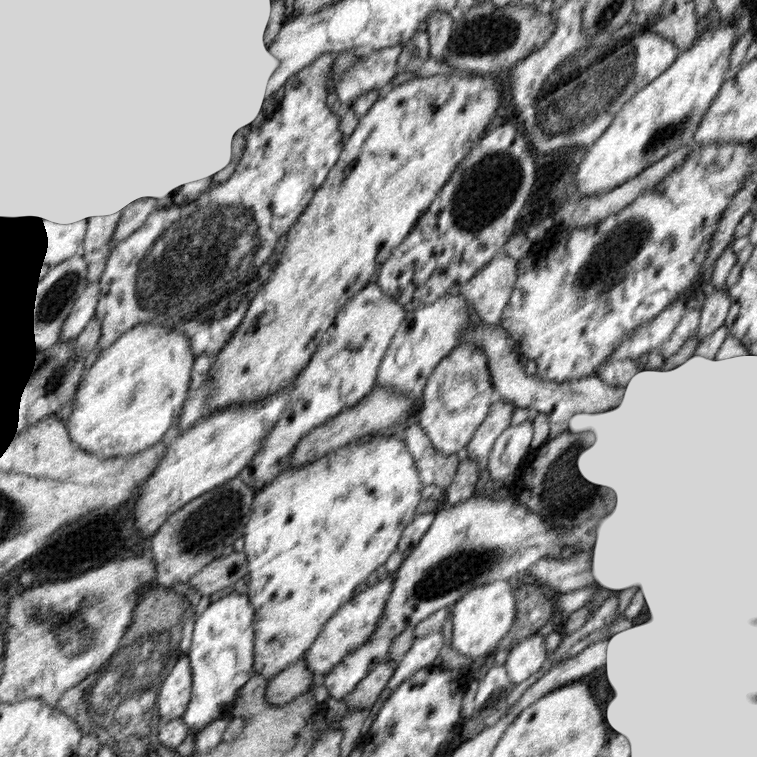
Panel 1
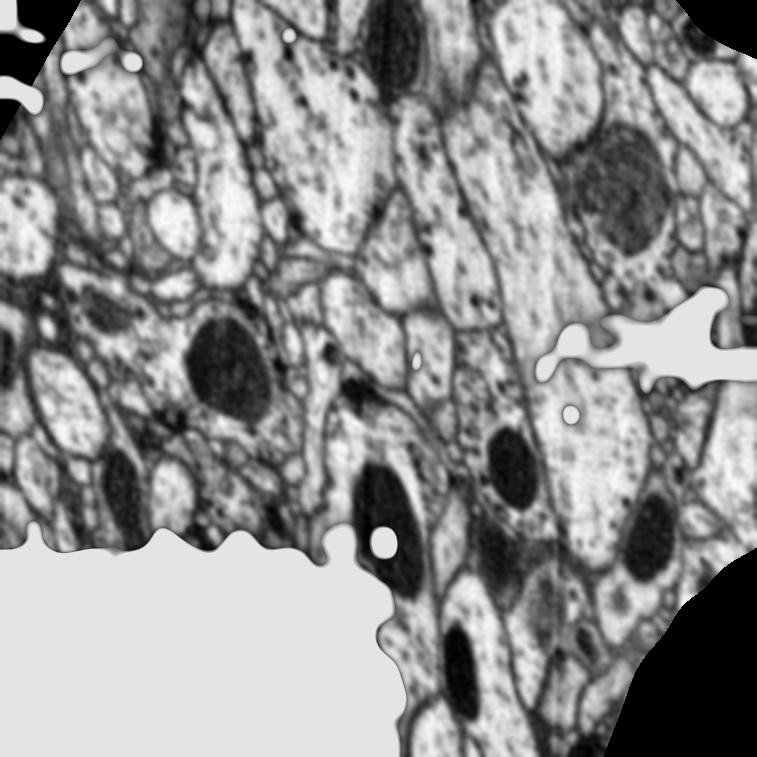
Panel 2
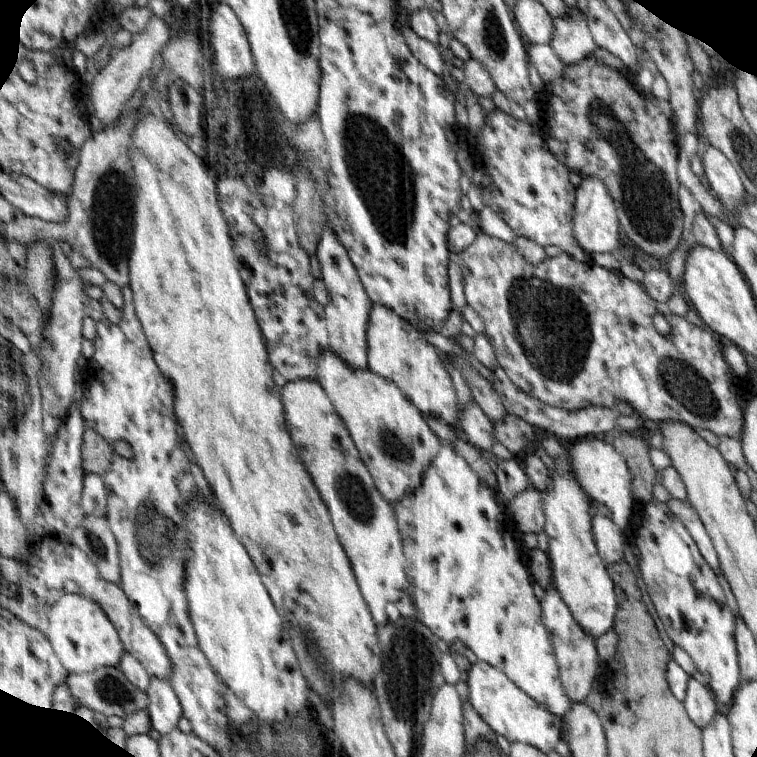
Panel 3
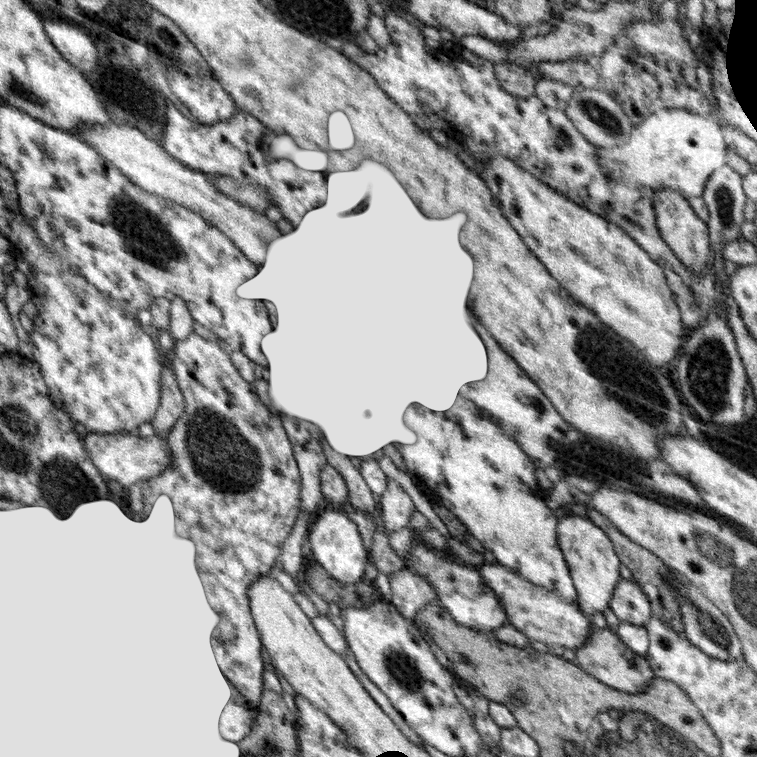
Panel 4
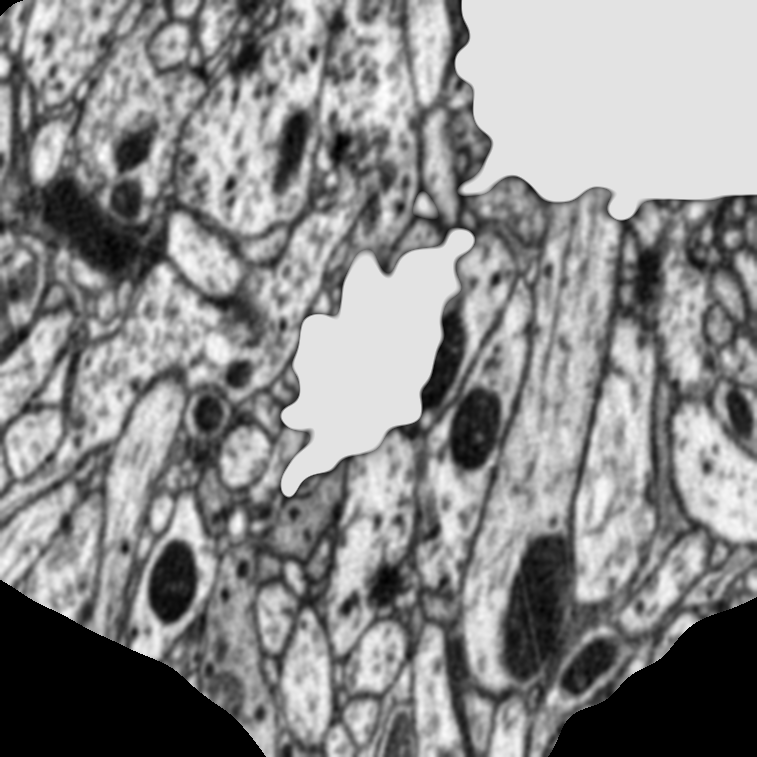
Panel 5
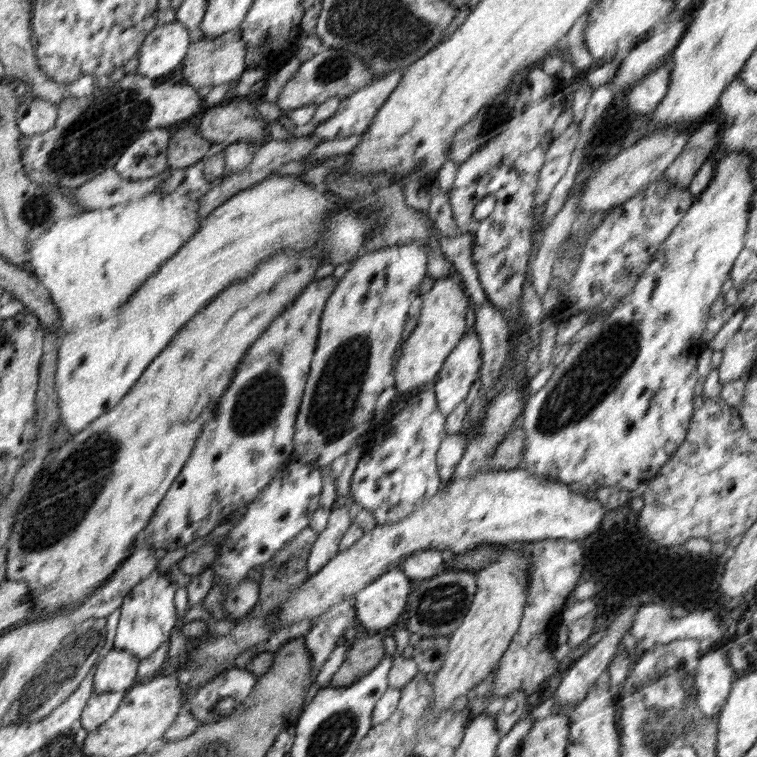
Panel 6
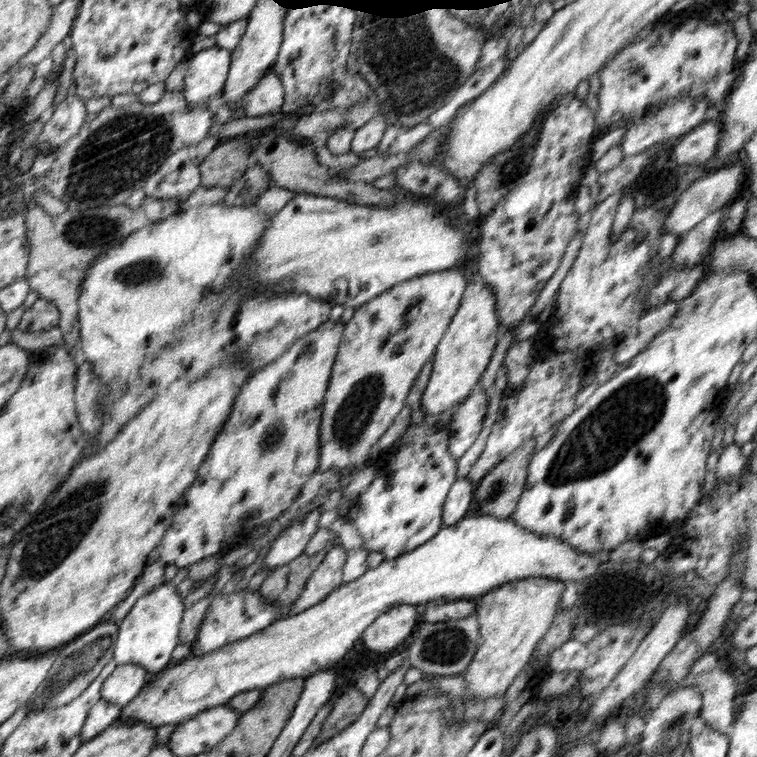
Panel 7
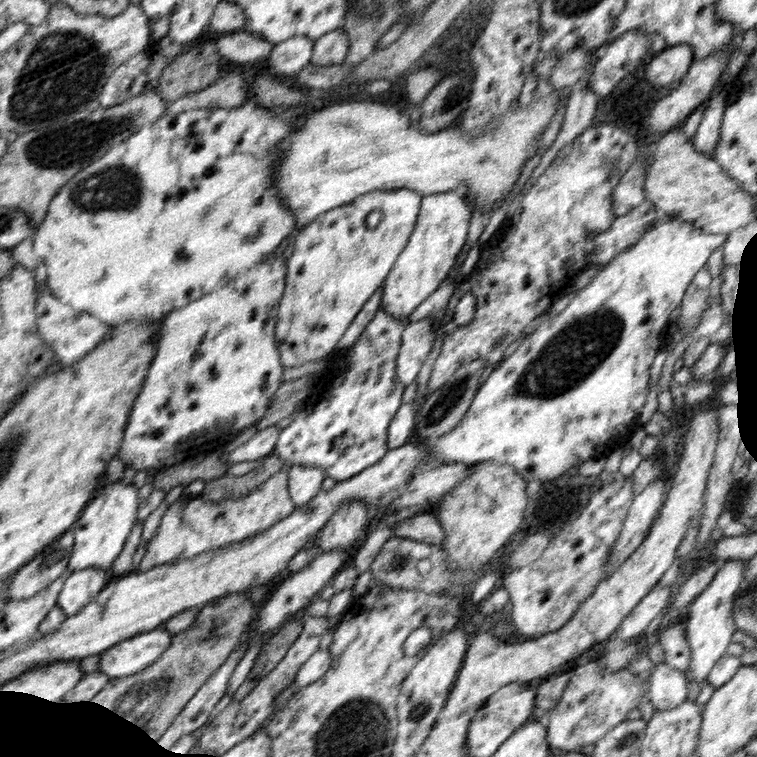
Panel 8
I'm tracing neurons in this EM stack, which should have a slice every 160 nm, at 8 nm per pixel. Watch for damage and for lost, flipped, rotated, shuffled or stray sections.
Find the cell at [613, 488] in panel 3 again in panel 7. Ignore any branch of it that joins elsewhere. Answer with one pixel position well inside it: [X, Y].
[389, 630]

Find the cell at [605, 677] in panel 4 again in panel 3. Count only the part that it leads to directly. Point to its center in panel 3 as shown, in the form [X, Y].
[586, 732]

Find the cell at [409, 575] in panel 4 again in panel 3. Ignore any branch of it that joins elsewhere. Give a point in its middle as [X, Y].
[607, 536]

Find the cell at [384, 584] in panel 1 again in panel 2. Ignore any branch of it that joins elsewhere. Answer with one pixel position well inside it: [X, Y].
[222, 59]

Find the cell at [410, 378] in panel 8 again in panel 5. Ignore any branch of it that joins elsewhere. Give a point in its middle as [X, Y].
[366, 96]

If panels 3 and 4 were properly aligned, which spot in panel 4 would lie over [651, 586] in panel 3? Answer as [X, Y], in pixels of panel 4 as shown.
[420, 649]

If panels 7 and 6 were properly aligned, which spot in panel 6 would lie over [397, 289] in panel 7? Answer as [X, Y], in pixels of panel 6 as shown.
[371, 252]

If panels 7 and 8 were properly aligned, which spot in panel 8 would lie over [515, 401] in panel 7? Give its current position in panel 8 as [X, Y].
[470, 320]

